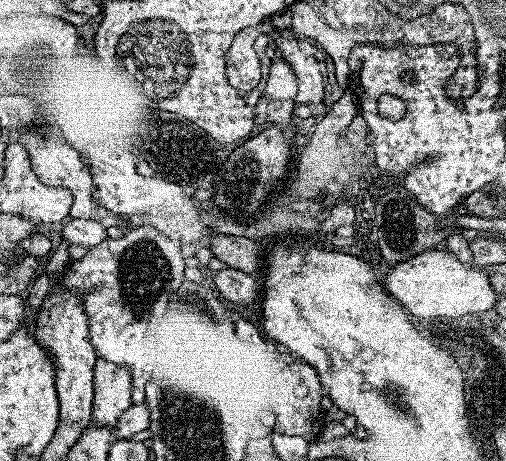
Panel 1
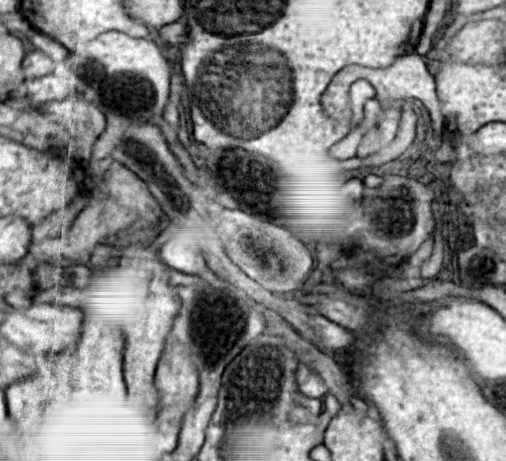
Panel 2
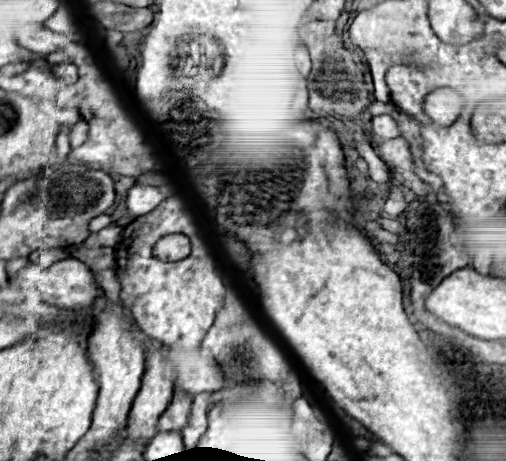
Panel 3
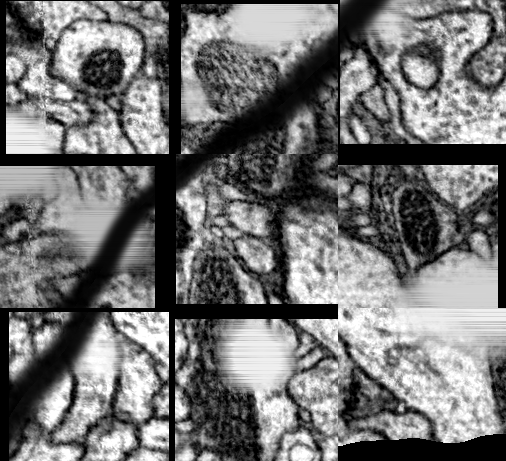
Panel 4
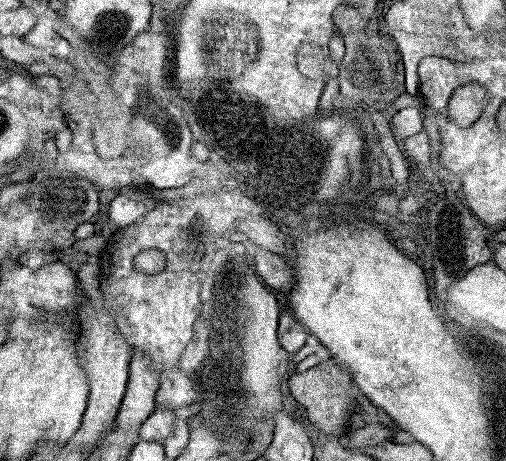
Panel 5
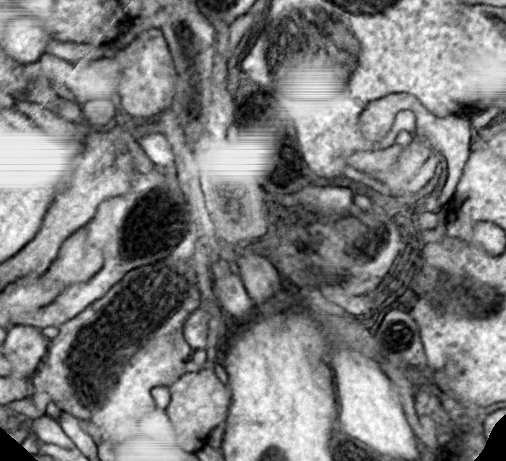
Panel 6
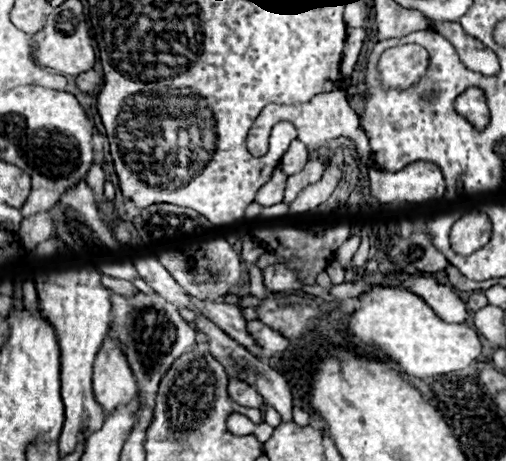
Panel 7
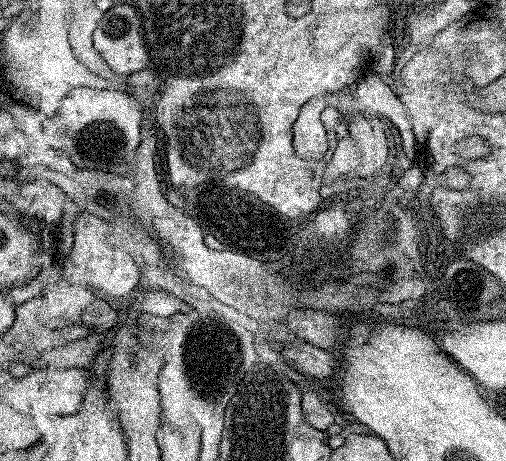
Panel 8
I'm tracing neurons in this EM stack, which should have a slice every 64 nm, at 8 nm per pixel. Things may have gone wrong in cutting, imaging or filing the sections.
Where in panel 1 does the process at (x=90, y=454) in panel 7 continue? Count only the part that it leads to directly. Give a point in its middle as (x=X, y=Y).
(x=88, y=457)

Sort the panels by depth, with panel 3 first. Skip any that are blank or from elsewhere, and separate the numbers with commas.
3, 5, 4, 1, 8, 6, 2, 7

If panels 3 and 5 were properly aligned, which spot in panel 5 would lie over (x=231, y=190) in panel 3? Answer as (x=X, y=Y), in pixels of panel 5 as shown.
(x=267, y=172)

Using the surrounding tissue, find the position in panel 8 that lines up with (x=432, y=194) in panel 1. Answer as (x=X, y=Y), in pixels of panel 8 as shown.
(x=499, y=265)

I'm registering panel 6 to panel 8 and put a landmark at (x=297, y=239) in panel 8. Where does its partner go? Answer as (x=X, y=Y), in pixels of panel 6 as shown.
(x=299, y=189)

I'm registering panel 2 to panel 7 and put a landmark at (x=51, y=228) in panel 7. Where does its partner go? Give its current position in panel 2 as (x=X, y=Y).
(x=121, y=160)

